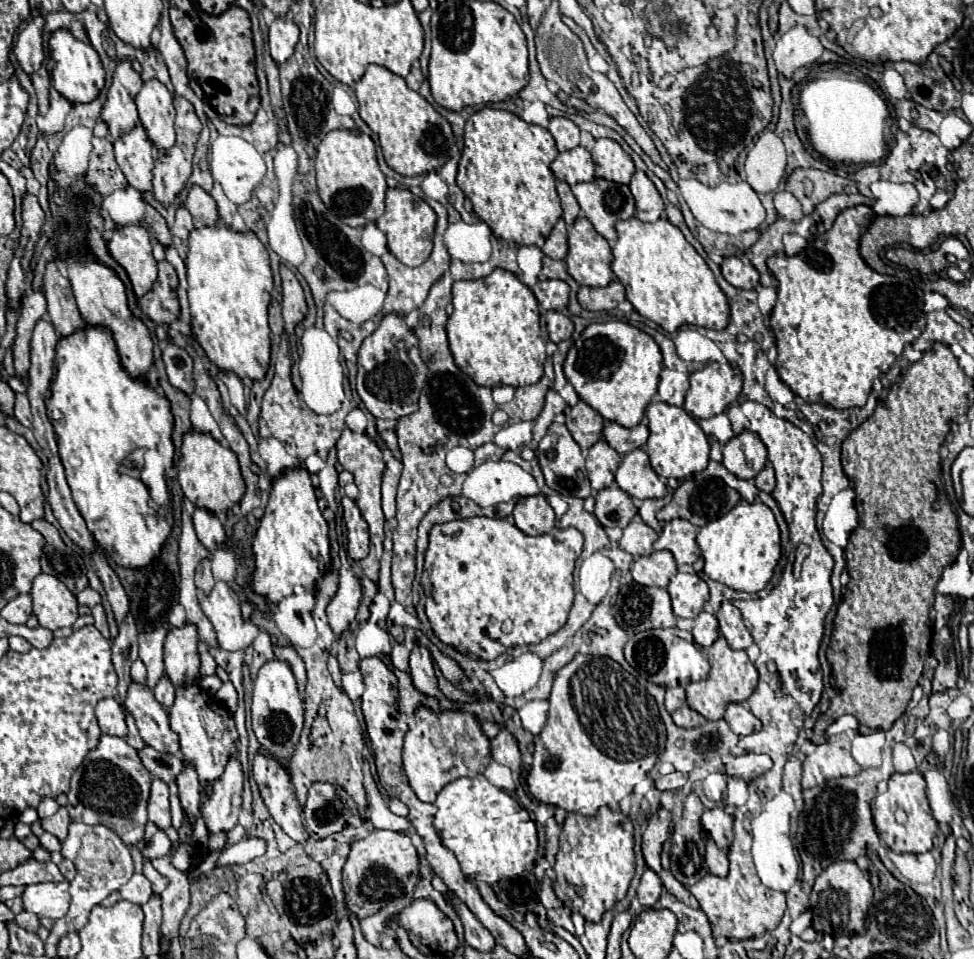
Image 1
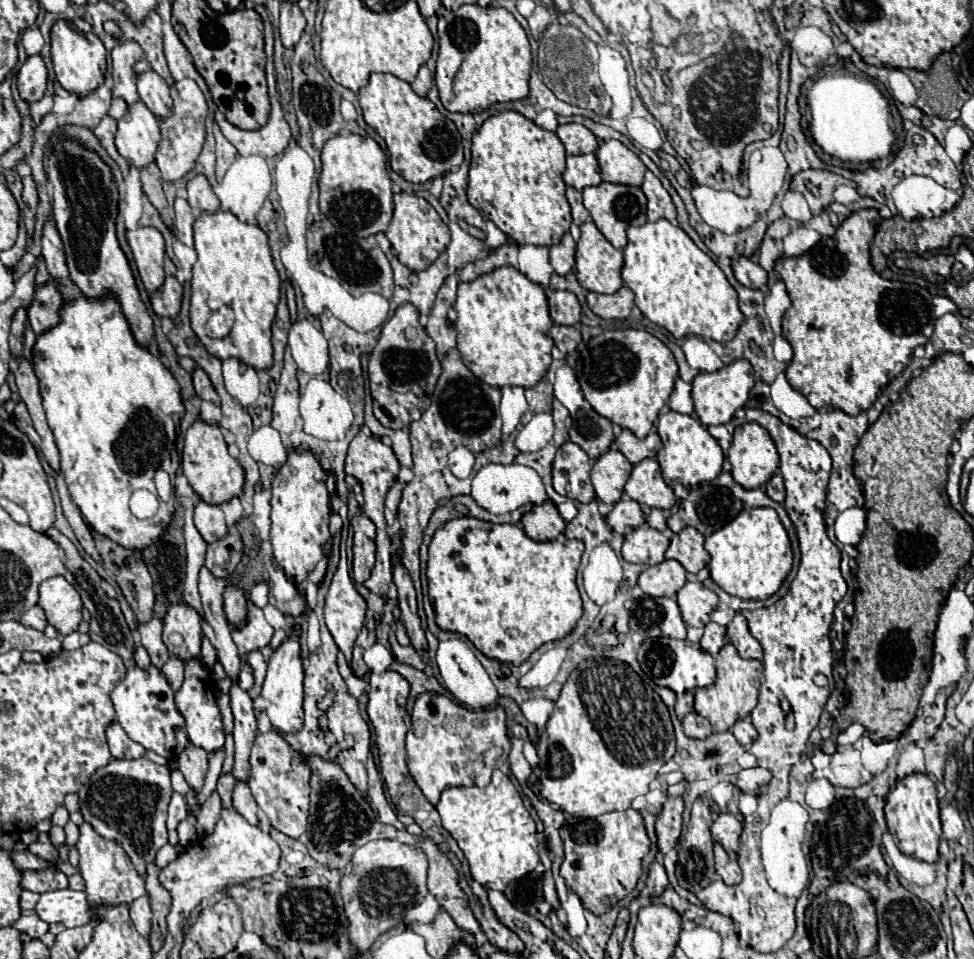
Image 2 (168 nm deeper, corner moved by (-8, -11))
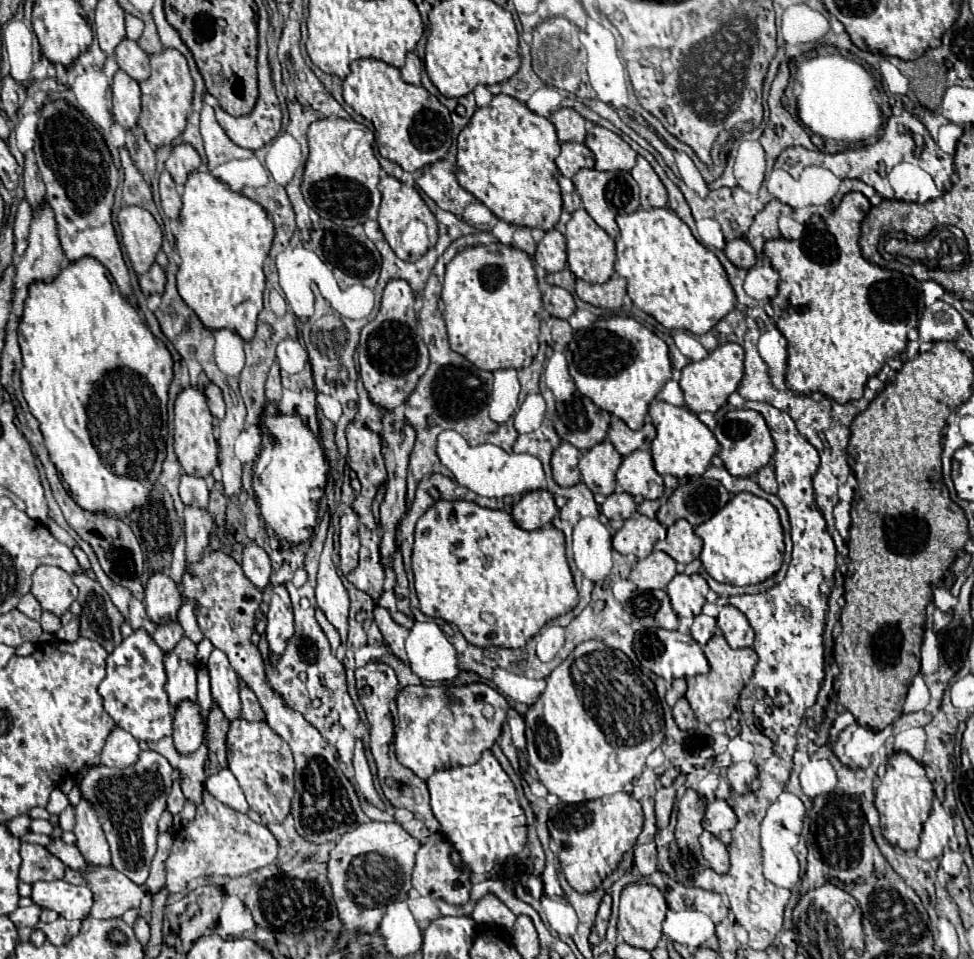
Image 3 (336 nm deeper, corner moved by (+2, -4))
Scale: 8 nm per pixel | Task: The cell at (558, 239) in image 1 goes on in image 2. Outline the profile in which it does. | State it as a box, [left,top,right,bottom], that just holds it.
[550,232,576,276]

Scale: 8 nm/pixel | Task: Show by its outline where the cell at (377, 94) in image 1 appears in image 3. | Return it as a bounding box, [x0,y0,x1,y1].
[344,59,452,173]

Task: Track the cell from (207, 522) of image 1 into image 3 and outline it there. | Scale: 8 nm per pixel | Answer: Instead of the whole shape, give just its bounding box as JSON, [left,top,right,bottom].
[180,475,210,509]

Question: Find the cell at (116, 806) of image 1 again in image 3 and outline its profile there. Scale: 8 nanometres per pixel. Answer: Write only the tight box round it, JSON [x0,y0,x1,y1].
[80,751,172,885]

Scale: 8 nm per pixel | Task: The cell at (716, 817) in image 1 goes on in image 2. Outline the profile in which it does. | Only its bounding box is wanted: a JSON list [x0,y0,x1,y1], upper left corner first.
[712,812,742,852]

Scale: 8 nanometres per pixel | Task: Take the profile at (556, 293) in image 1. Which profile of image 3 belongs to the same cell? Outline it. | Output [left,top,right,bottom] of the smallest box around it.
[544,287,576,319]

